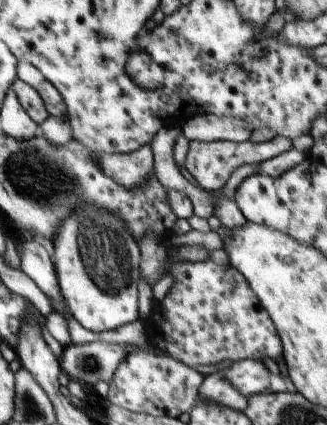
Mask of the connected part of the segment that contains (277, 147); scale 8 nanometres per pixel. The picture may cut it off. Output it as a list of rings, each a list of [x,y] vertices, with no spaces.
[[[278,136],[267,142],[254,144],[253,142],[231,142],[230,140],[217,142],[189,141],[189,150],[185,161],[188,171],[198,181],[200,187],[208,192],[222,189],[230,179],[232,172],[240,166],[257,163],[275,158],[292,147],[291,139]]]

